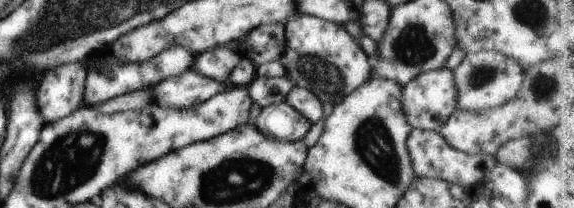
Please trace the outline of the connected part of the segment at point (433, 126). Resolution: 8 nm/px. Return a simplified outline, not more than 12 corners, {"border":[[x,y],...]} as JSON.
{"border":[[449,67],[403,86],[413,129],[438,131],[457,108]]}

